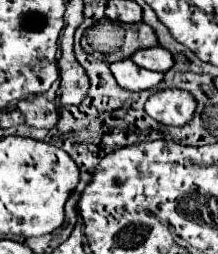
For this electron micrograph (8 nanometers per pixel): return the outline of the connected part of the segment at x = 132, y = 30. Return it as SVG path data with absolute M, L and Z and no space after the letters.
M138 22L138 24L124 24L124 30L126 30L124 44L122 44L120 50L116 50L116 52L112 52L112 54L100 54L100 52L94 52L92 46L86 42L86 38L82 40L82 48L84 48L84 52L94 54L96 58L100 56L104 62L112 64L112 62L130 58L136 50L158 46L158 38L156 38L154 30L152 30L148 24L144 24L144 22Z

